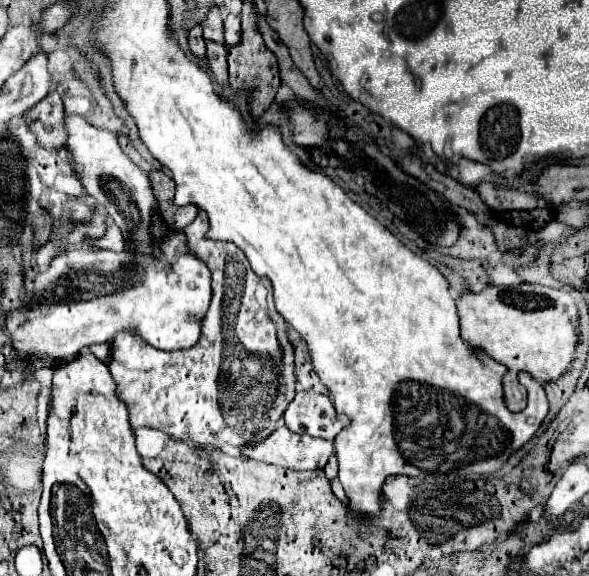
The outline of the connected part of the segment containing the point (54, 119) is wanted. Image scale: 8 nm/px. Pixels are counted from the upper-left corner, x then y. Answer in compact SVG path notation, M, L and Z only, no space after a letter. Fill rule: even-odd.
M52 91L48 97L44 97L38 105L34 105L26 121L30 129L38 135L38 141L44 139L68 139L68 131L64 127L64 105L58 95L58 91Z

